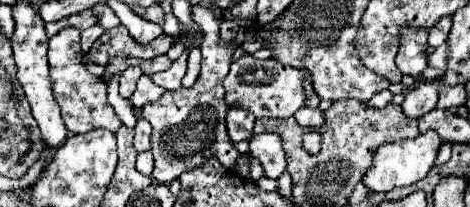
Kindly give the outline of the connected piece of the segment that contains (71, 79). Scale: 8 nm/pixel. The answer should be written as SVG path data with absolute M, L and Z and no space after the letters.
M66 27L64 31L50 37L50 49L48 49L48 63L50 63L50 79L52 79L52 91L54 99L62 109L62 119L66 129L76 133L86 133L98 127L116 131L122 121L116 117L112 105L106 101L106 83L90 73L86 73L86 67L82 63L82 49L80 49L80 33L78 29Z

